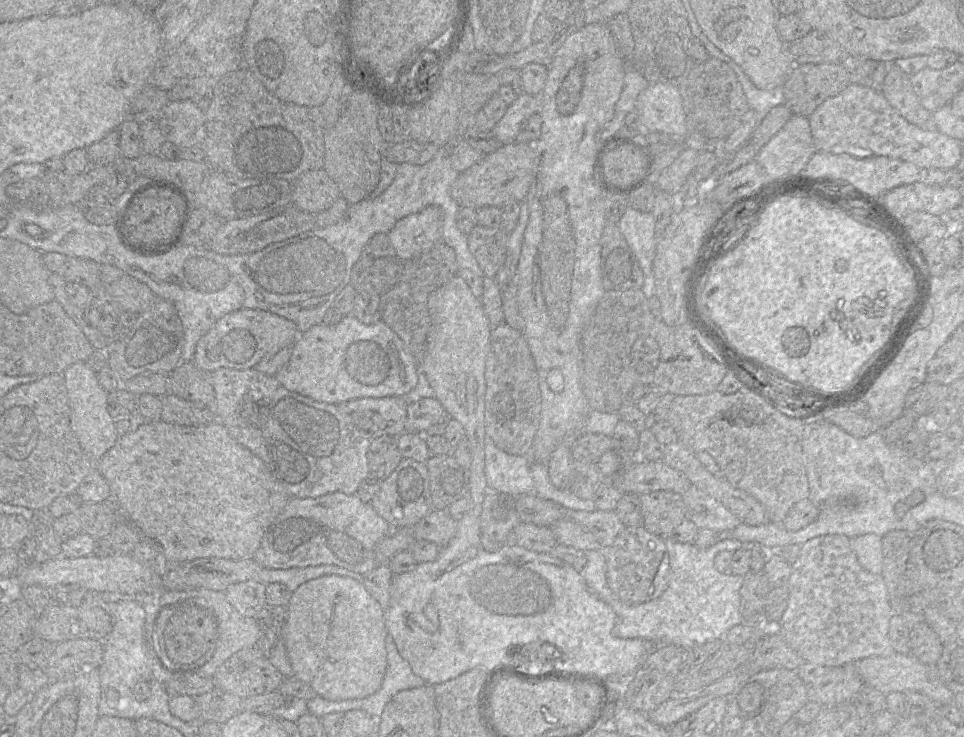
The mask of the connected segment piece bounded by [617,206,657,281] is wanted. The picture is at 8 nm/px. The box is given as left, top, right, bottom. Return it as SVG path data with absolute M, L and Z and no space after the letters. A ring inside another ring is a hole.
M628 206L617 225L635 255L645 281L652 272L656 254L655 218L652 212L641 212Z

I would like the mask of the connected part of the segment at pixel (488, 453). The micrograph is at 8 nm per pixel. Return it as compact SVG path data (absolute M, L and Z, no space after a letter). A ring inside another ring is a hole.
M485 435L485 474L489 488L512 496L532 494L534 483L530 473L530 457L508 454Z

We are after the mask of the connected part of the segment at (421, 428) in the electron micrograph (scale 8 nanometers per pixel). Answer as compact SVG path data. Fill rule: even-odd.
M436 398L408 401L405 432L425 433L440 420L448 420L446 410Z

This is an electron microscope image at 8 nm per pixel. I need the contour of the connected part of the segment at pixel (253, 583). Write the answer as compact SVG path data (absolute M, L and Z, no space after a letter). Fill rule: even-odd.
M253 579L229 585L224 591L228 601L244 616L255 617L266 606L266 585Z

